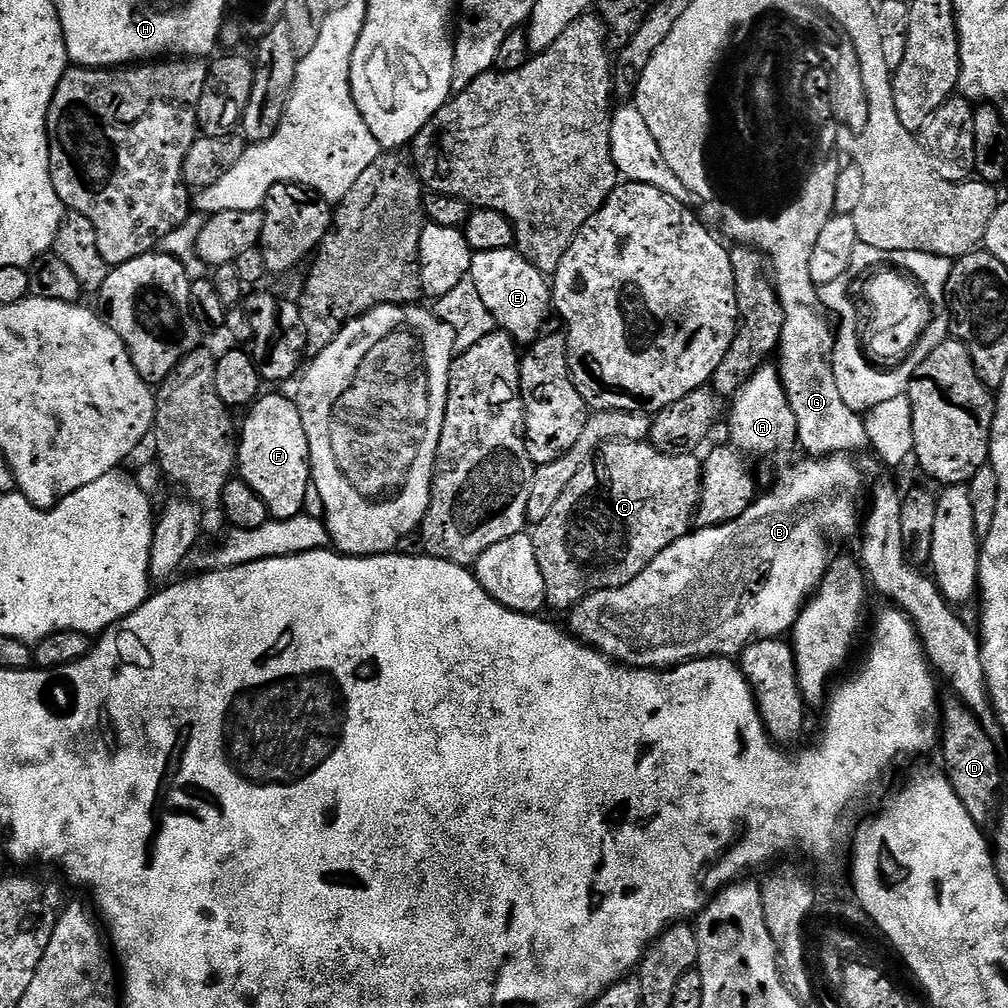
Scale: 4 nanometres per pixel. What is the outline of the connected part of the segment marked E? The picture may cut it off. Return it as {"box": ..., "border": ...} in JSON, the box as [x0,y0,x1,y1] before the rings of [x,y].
{"box":[470,247,554,346],"border":[[[511,247],[506,250],[486,250],[475,253],[472,257],[470,278],[474,282],[474,286],[478,286],[478,298],[482,298],[482,303],[496,320],[496,328],[501,332],[507,332],[517,345],[531,346],[535,340],[539,340],[541,336],[545,335],[544,323],[547,322],[548,315],[553,315],[554,312],[553,285],[550,283],[549,277],[545,273],[539,272],[519,250]]]}

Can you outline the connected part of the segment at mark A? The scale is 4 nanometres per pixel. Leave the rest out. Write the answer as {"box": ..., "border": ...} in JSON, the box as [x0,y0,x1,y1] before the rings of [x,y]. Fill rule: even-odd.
{"box":[726,366,797,457],"border":[[[765,366],[758,369],[757,372],[746,381],[739,392],[736,393],[731,401],[732,413],[727,413],[726,424],[728,420],[728,436],[731,447],[745,457],[752,456],[780,456],[783,452],[788,452],[793,447],[797,447],[796,439],[796,419],[794,418],[794,410],[790,410],[790,398],[784,389],[784,383],[780,377],[779,367]]]}

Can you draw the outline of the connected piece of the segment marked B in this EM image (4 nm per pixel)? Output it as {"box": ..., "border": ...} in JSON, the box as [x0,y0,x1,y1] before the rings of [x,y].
{"box":[566,454,864,670],"border":[[[837,454],[837,455],[834,455],[834,456],[822,456],[822,457],[819,457],[819,458],[808,458],[808,459],[805,459],[805,461],[806,461],[806,462],[805,462],[805,464],[800,464],[800,465],[798,465],[798,466],[797,466],[797,468],[792,468],[792,469],[790,469],[790,470],[789,470],[789,472],[788,472],[788,473],[786,473],[786,474],[785,474],[785,476],[784,476],[784,477],[782,477],[782,478],[781,478],[781,480],[780,480],[780,485],[778,485],[778,486],[777,486],[777,488],[776,488],[776,489],[774,489],[774,490],[773,490],[773,492],[770,492],[770,493],[768,493],[768,494],[767,494],[767,495],[766,495],[766,496],[764,496],[764,494],[760,494],[760,495],[757,495],[757,498],[756,498],[756,500],[755,500],[755,501],[754,501],[754,503],[753,503],[753,504],[751,504],[751,506],[749,506],[749,507],[748,507],[748,509],[747,509],[747,510],[746,510],[746,514],[742,514],[742,515],[741,515],[741,516],[739,516],[739,517],[738,517],[738,518],[734,518],[734,522],[726,522],[726,523],[725,523],[725,524],[720,524],[720,525],[719,525],[719,526],[718,526],[718,527],[717,527],[717,528],[696,528],[696,529],[695,529],[695,530],[693,530],[693,531],[691,531],[691,532],[689,532],[689,533],[688,533],[688,535],[687,535],[687,536],[684,536],[684,537],[682,537],[682,538],[681,538],[681,539],[680,539],[680,540],[679,540],[679,541],[678,541],[678,542],[674,542],[674,543],[673,543],[673,544],[671,544],[671,546],[670,546],[670,547],[668,547],[668,548],[667,548],[667,549],[666,549],[666,550],[662,550],[662,554],[658,554],[658,558],[654,558],[654,562],[650,562],[650,566],[646,566],[646,570],[642,570],[642,574],[638,574],[638,578],[634,578],[634,582],[626,582],[626,586],[622,586],[622,587],[621,587],[621,588],[611,588],[611,589],[610,589],[610,590],[598,590],[598,591],[597,591],[597,592],[595,592],[595,593],[594,593],[594,594],[590,594],[590,595],[589,595],[589,596],[588,596],[588,597],[586,597],[586,598],[585,598],[585,599],[584,599],[584,600],[583,600],[583,601],[582,601],[582,602],[578,602],[578,603],[577,603],[577,604],[576,604],[576,605],[575,605],[575,606],[573,606],[573,608],[571,608],[571,609],[570,609],[570,611],[569,611],[569,612],[568,612],[568,613],[567,613],[567,616],[566,616],[566,619],[568,619],[568,624],[567,624],[567,623],[566,623],[566,628],[567,628],[567,631],[569,631],[569,632],[571,632],[571,633],[572,633],[572,635],[573,635],[573,636],[575,636],[575,637],[576,637],[576,639],[578,639],[578,640],[581,640],[581,641],[582,641],[582,642],[583,642],[583,644],[587,644],[587,645],[588,645],[588,647],[589,647],[589,648],[593,648],[593,650],[594,650],[594,651],[596,651],[596,652],[600,652],[600,653],[601,653],[601,654],[603,654],[603,655],[604,655],[604,656],[607,656],[607,657],[608,657],[608,659],[609,659],[609,660],[611,660],[611,661],[613,661],[613,662],[615,662],[615,663],[618,663],[618,664],[622,664],[622,665],[625,665],[625,666],[627,666],[627,667],[629,667],[629,668],[631,668],[631,669],[633,669],[633,670],[667,670],[667,669],[669,669],[669,668],[671,668],[671,667],[673,667],[673,666],[675,666],[675,665],[678,665],[678,664],[683,664],[683,663],[685,663],[685,662],[687,662],[687,661],[689,661],[689,660],[703,660],[703,659],[705,659],[705,658],[736,658],[736,657],[739,657],[739,655],[740,655],[740,653],[741,653],[741,652],[743,652],[743,650],[744,650],[744,648],[745,648],[745,646],[747,646],[747,645],[748,645],[748,644],[750,644],[750,643],[752,643],[752,641],[753,641],[753,640],[758,640],[758,639],[761,639],[761,638],[780,638],[780,637],[783,637],[783,636],[784,636],[784,635],[785,635],[785,634],[788,634],[788,633],[791,633],[791,632],[792,632],[792,631],[793,631],[793,629],[795,629],[795,626],[796,626],[796,619],[797,619],[797,618],[798,618],[798,617],[799,617],[799,616],[800,616],[800,611],[802,611],[802,609],[803,609],[803,608],[804,608],[804,605],[805,605],[805,604],[807,604],[807,603],[808,603],[808,601],[809,601],[809,600],[811,600],[811,599],[812,599],[812,596],[813,596],[813,594],[815,594],[815,592],[816,592],[816,589],[817,589],[817,588],[819,588],[819,587],[820,587],[820,584],[821,584],[821,583],[822,583],[822,582],[823,582],[823,581],[824,581],[824,575],[826,575],[826,573],[827,573],[827,572],[828,572],[828,565],[829,565],[829,563],[830,563],[830,555],[829,555],[829,556],[828,556],[828,535],[830,535],[830,534],[831,534],[831,532],[837,532],[837,534],[838,534],[838,535],[840,535],[840,536],[852,536],[852,535],[854,535],[854,534],[855,534],[855,532],[856,532],[856,535],[857,535],[857,532],[858,532],[858,529],[859,529],[859,528],[860,528],[860,527],[861,527],[861,524],[862,524],[862,520],[861,520],[861,517],[860,517],[860,516],[859,516],[859,515],[858,515],[858,516],[857,516],[857,517],[856,517],[856,507],[858,507],[858,506],[859,506],[859,504],[860,504],[860,491],[862,491],[862,490],[863,490],[863,488],[864,488],[864,476],[863,476],[863,474],[862,474],[862,473],[860,473],[860,468],[859,468],[859,466],[858,466],[858,465],[856,465],[856,464],[855,464],[855,462],[854,462],[854,461],[852,461],[852,460],[855,460],[855,459],[853,459],[853,457],[852,457],[852,456],[851,456],[851,455],[848,455],[848,454]]]}

